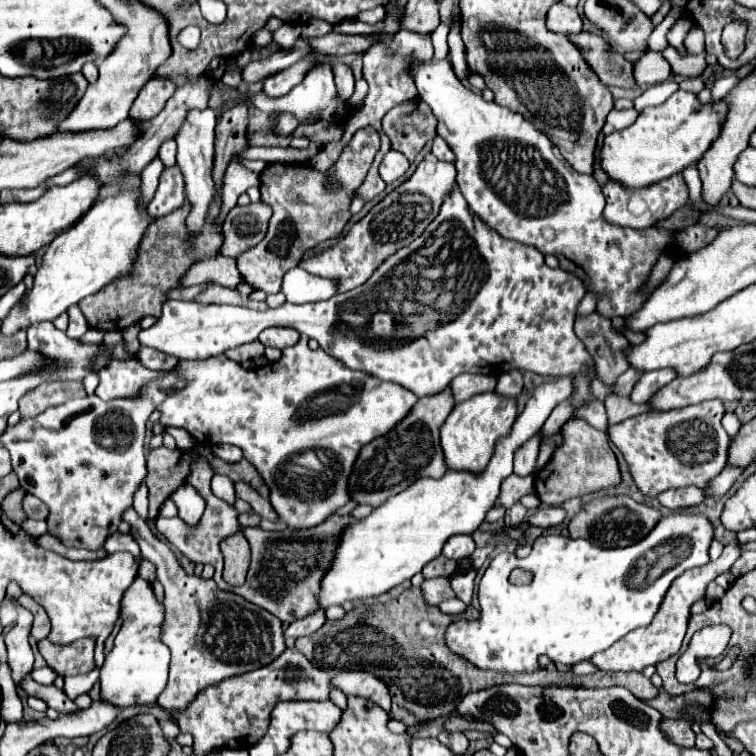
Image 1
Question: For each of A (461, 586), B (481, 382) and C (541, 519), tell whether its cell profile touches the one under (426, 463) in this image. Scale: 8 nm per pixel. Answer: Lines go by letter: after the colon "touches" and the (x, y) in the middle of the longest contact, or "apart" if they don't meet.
A: apart
B: touches (452, 394)
C: apart

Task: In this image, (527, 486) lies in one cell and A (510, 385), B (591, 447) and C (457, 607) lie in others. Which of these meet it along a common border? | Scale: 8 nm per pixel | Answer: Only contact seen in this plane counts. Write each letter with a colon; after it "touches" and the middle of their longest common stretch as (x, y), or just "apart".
A: apart
B: touches (533, 484)
C: apart

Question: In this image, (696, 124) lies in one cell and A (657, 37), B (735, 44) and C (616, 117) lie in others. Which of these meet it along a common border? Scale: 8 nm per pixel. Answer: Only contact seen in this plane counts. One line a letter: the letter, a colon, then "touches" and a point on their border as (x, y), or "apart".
A: apart
B: apart
C: touches (625, 127)

